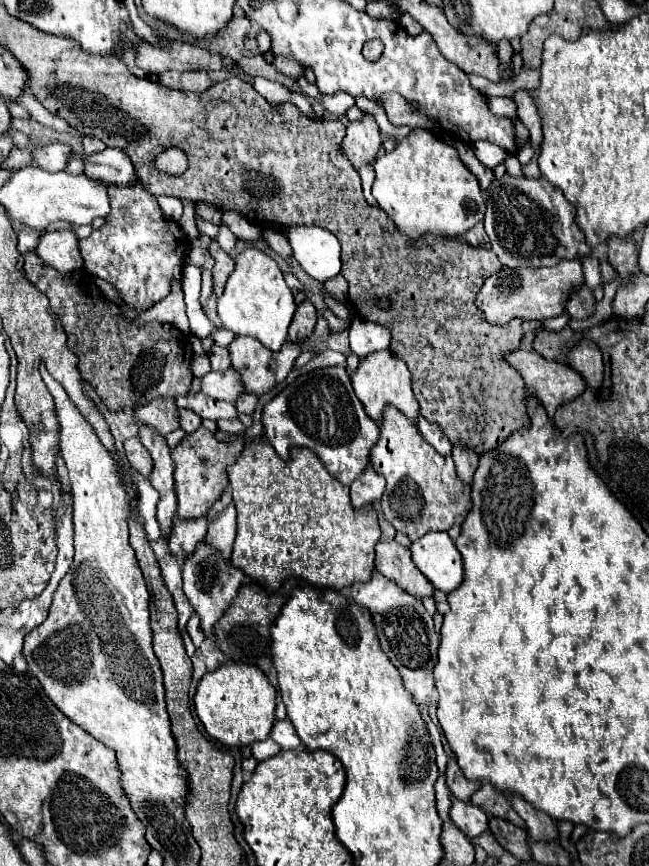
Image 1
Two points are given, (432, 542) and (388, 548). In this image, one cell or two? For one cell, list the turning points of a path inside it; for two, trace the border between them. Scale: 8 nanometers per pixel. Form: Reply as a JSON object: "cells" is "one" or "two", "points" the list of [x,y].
{"cells":"two","points":[[410,549],[413,563],[427,577],[428,582],[432,583],[434,590]]}

